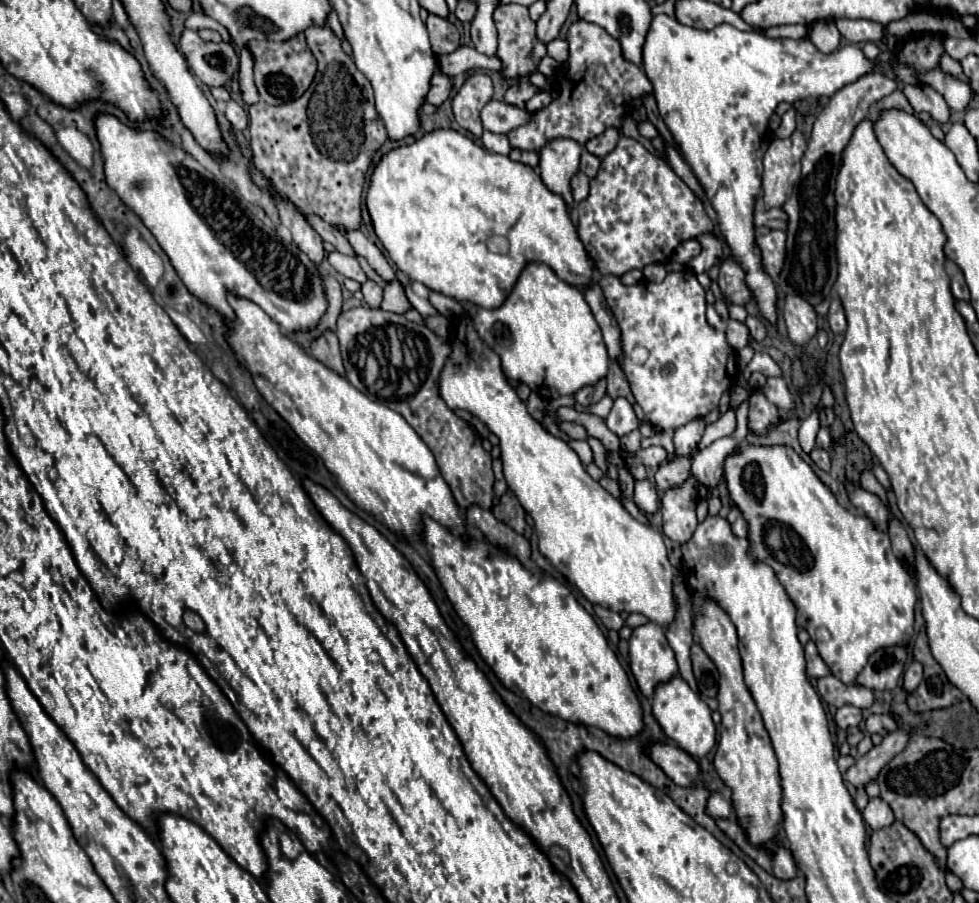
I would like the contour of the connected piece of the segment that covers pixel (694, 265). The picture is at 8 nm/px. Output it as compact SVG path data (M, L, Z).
M711 233L699 235L697 241L703 245L703 251L701 251L697 257L693 257L687 265L689 265L695 273L703 273L703 271L709 271L711 265L719 263L719 261L725 257L725 253L723 253L723 243L721 243L717 237L713 237Z

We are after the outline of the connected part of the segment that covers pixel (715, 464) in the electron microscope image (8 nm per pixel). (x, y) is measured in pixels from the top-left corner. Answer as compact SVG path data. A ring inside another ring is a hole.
M743 401L743 405L737 411L737 427L735 427L735 431L731 435L727 435L727 437L717 439L707 449L699 451L693 457L691 473L703 485L715 487L721 481L721 477L723 477L725 459L735 455L739 445L745 441L745 435L747 435L747 401Z

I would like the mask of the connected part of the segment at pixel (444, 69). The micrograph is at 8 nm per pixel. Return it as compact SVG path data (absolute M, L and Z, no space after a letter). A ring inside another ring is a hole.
M459 47L457 51L443 55L439 59L439 73L447 75L447 77L455 77L469 69L499 71L499 65L501 65L501 61L498 57L487 57L473 47Z

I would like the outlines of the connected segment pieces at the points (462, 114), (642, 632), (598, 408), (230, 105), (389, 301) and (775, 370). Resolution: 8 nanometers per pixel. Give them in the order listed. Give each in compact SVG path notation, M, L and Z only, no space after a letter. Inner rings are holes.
M473 73L453 97L455 121L475 137L481 137L483 125L479 119L481 109L491 101L493 83L485 73Z
M655 623L633 629L629 639L629 665L637 687L645 697L651 697L657 685L679 675L673 649L665 639L665 631Z
M606 395L597 404L590 405L588 407L582 407L581 405L579 405L579 403L576 402L574 408L579 412L594 414L605 419L610 412L612 404L613 400L611 399L611 397Z
M233 99L227 101L227 109L225 109L225 117L233 127L247 127L247 113L243 111L243 107L239 103L235 103Z
M399 281L387 283L381 309L383 309L383 311L391 311L391 313L405 313L409 307L411 307L411 303L407 301L407 297L405 297L405 293L403 293L401 283L399 283Z
M761 351L755 353L755 357L751 359L749 371L759 371L759 373L763 373L767 377L781 377L783 375L781 367L767 353L761 353Z

